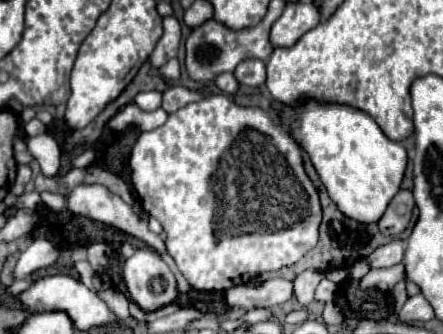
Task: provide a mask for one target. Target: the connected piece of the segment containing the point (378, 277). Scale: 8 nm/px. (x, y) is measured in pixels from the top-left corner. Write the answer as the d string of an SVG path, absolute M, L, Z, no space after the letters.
M395 265L389 269L371 269L363 279L361 279L361 289L371 289L377 287L381 291L391 291L401 279L405 277L403 265Z

